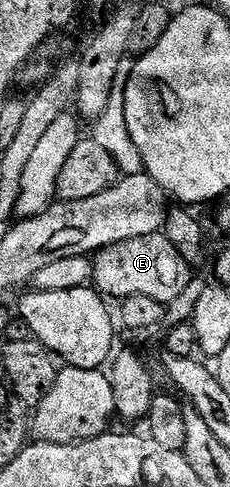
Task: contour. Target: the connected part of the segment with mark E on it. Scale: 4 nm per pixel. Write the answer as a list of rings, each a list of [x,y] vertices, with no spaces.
[[[159,233],[138,236],[138,240],[126,240],[122,244],[114,244],[99,251],[92,264],[92,282],[95,289],[109,299],[125,300],[130,297],[149,297],[151,300],[167,304],[173,302],[178,296],[182,296],[184,289],[194,281],[192,270],[193,267],[186,260],[182,260],[178,248],[174,248],[174,244],[170,244],[170,240],[164,237],[163,233]]]

